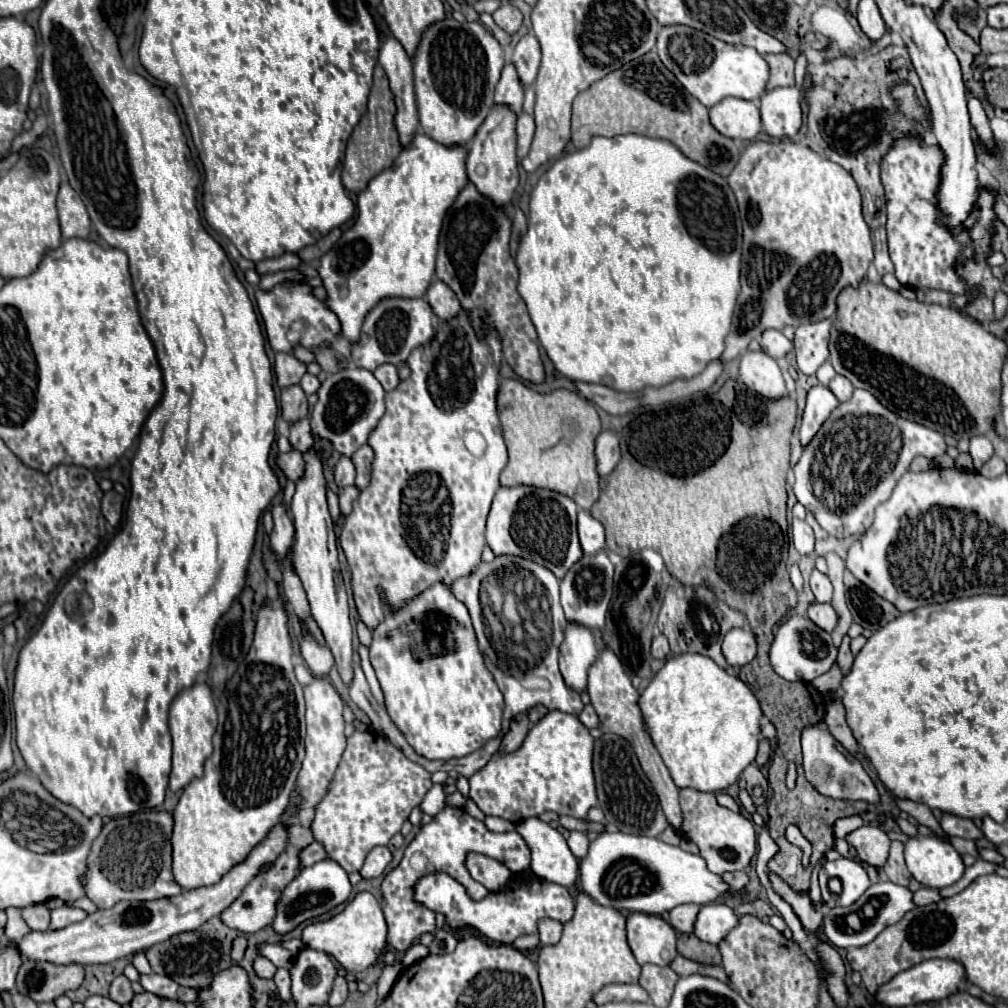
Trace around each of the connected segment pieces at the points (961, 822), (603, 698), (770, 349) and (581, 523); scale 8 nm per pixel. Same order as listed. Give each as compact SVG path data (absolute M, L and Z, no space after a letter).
M944 814L940 820L944 832L948 836L960 836L960 838L968 838L968 840L980 840L984 838L982 830L968 818L960 818L960 816L952 816L952 814Z
M608 648L598 656L598 660L590 668L590 674L588 674L588 694L590 694L590 700L592 700L592 706L594 706L596 714L600 718L602 728L612 732L612 734L620 734L622 738L626 738L632 744L644 774L648 776L648 780L652 782L652 786L654 786L654 790L658 794L658 800L662 804L666 820L670 822L670 826L680 830L680 826L682 826L682 810L680 810L680 802L678 802L678 792L680 790L672 782L668 768L664 766L658 750L654 748L654 744L650 740L650 734L646 732L646 726L644 726L644 720L642 720L642 712L640 712L640 706L638 706L638 698L640 698L638 690L632 686L628 674L624 672L624 668L622 668L620 660L616 658L616 654L612 650L608 650Z
M766 330L760 338L760 346L772 358L784 358L792 350L792 342L780 330Z
M586 510L578 512L578 538L584 556L592 556L604 548L604 526Z

